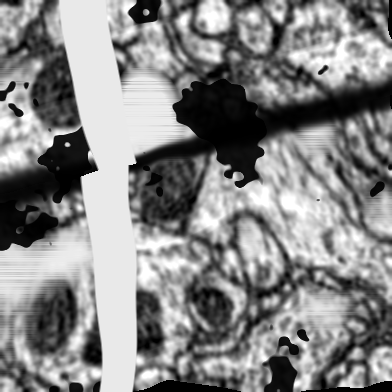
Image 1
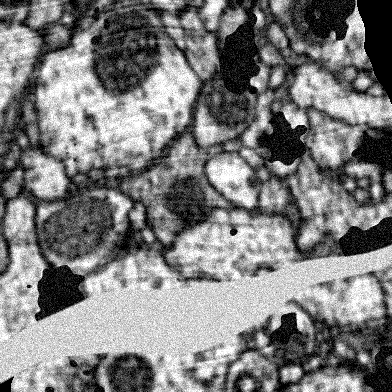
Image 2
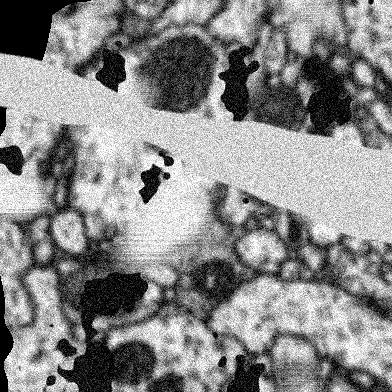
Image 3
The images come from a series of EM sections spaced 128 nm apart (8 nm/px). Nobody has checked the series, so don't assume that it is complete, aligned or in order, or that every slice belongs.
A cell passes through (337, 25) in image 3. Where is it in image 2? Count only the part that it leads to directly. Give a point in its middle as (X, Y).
(276, 34)

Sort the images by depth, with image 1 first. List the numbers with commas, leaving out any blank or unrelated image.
1, 3, 2

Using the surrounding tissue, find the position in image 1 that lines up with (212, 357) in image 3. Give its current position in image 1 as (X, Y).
(169, 264)

